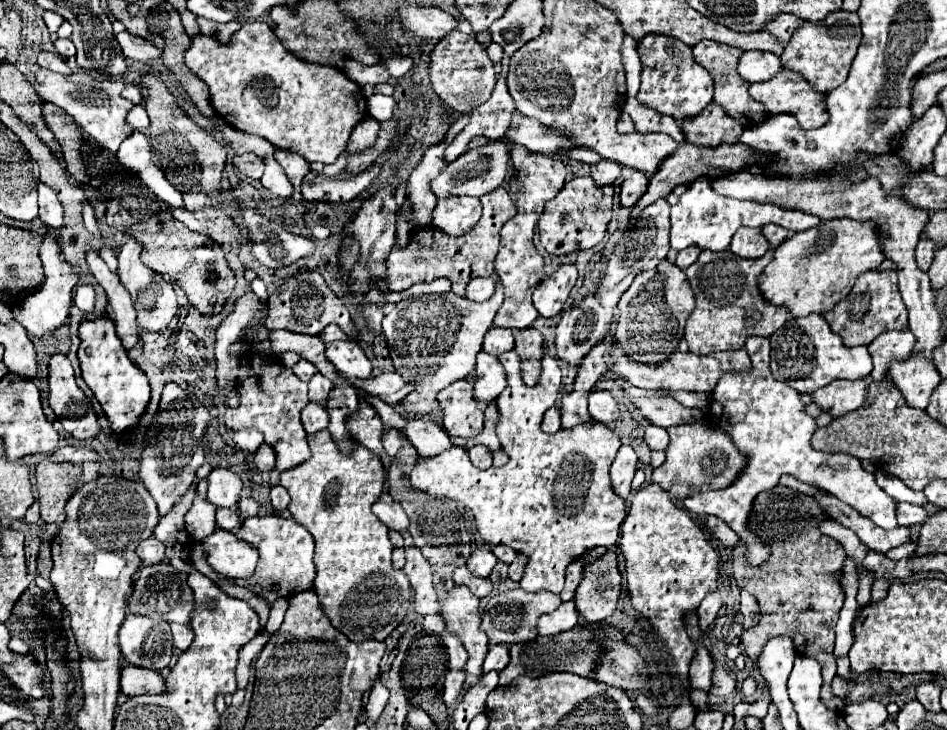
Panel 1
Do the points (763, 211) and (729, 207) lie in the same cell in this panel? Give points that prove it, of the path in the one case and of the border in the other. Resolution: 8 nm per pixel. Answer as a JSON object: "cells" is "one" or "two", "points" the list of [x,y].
{"cells":"one","points":[[746,207]]}

